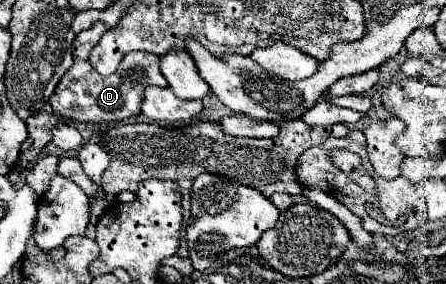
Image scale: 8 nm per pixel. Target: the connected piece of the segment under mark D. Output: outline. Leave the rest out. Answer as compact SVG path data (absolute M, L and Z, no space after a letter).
M95 22L89 30L79 32L77 38L73 40L75 64L63 74L53 96L49 98L55 114L59 114L65 120L87 122L87 124L123 122L141 114L139 108L147 86L167 86L167 80L159 70L159 56L151 52L131 52L121 60L121 66L115 70L115 74L99 76L89 62L89 54L105 30L109 30L107 24Z

